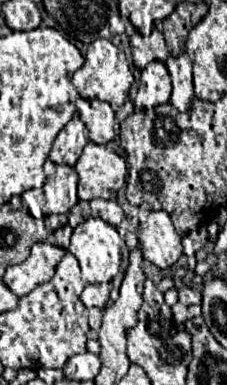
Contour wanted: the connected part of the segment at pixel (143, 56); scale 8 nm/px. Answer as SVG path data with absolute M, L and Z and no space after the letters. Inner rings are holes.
M157 28L149 36L143 36L139 32L133 34L131 36L131 52L133 52L133 62L139 70L145 68L149 62L155 62L155 60L165 62L169 58L169 50L165 46L163 34Z

